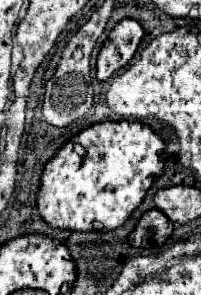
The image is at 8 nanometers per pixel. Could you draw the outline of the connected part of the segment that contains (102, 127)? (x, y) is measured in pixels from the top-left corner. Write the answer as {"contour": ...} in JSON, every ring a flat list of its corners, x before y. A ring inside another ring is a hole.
{"contour":[[99,122,93,124,89,128,85,128,83,132,79,132,73,140,69,140,57,154,53,160,49,160,49,164,43,170,41,176,41,188,37,192,37,204,39,204,39,212,43,216,43,220,53,226,53,228,61,228,61,230,95,230,93,222,101,222,103,230,115,230,121,224,125,224,125,220,133,214,133,210,145,200,147,190,151,188,151,184,155,182,157,176,163,174,163,166,167,160,167,150,165,150,165,142,163,138,153,132,147,124,143,122],[75,142,81,142,87,148,87,156,77,156,77,152,73,150]]}

